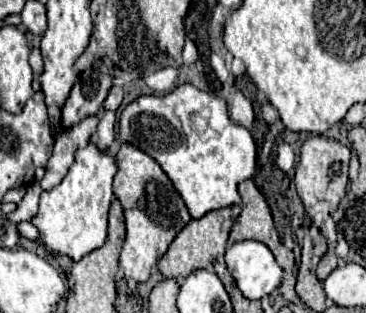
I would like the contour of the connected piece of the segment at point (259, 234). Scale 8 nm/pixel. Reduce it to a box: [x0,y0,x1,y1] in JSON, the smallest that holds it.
[230,181,294,271]

